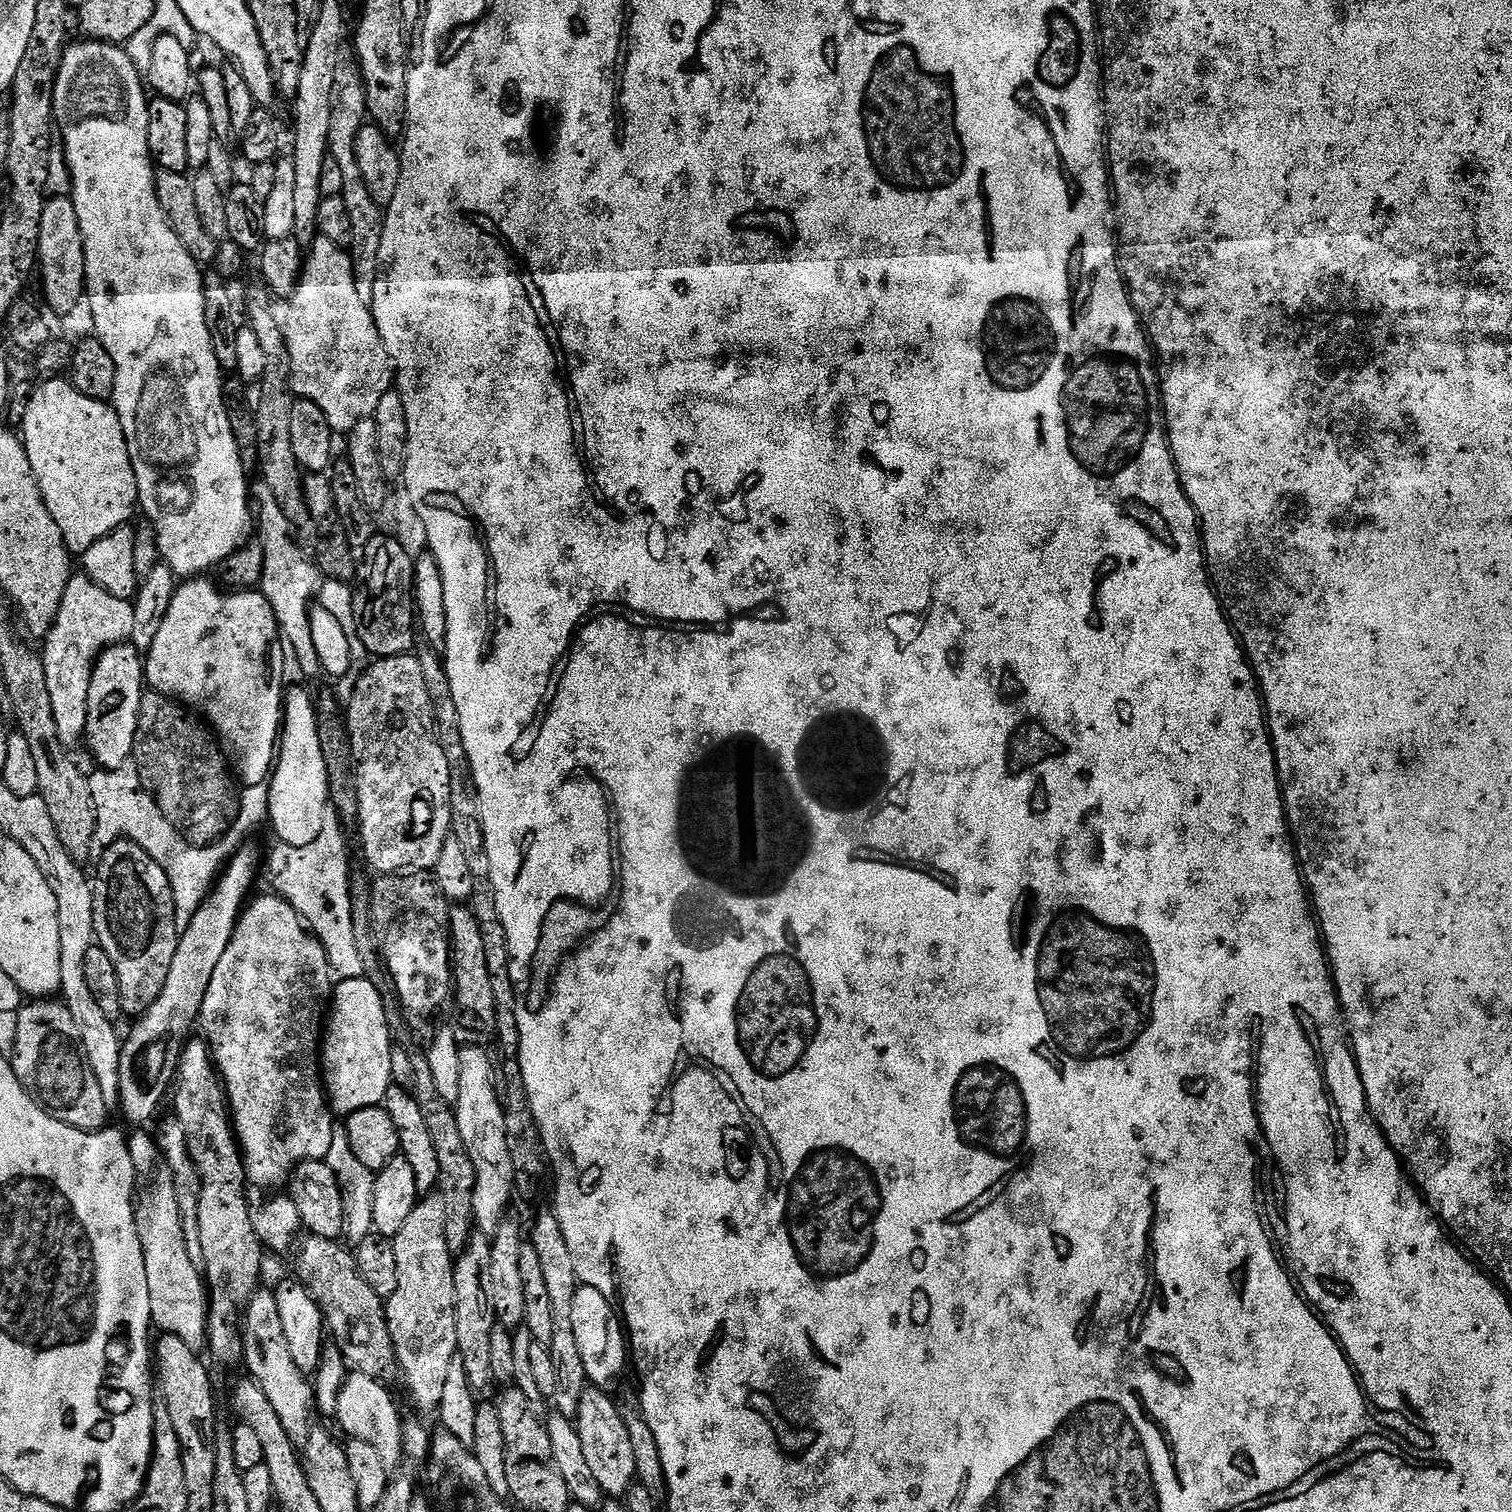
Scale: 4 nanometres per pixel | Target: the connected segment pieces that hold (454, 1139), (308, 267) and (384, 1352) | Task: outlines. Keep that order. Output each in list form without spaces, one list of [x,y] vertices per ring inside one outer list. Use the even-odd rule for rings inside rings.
[[[410,1051],[410,1062],[414,1062],[414,1086],[410,1089],[418,1102],[418,1110],[422,1110],[422,1118],[430,1129],[430,1138],[434,1141],[439,1164],[438,1195],[445,1203],[445,1235],[448,1251],[457,1256],[464,1251],[469,1238],[475,1231],[474,1223],[474,1190],[476,1186],[476,1170],[466,1142],[462,1142],[462,1130],[458,1130],[456,1109],[442,1094],[438,1094],[434,1082],[434,1073],[430,1070],[430,1062],[423,1051]]]
[[[317,235],[307,249],[304,270],[296,289],[287,298],[273,303],[272,313],[282,338],[286,340],[286,350],[290,352],[292,391],[297,397],[314,402],[318,410],[326,414],[326,422],[330,422],[336,434],[347,434],[358,426],[358,422],[373,419],[378,402],[382,402],[382,394],[393,391],[396,369],[386,350],[386,342],[382,342],[382,334],[378,334],[370,305],[362,302],[354,286],[351,255],[334,246],[330,238]]]
[[[305,1235],[298,1244],[300,1253],[296,1256],[294,1276],[316,1300],[331,1339],[332,1336],[336,1339],[333,1340],[335,1347],[343,1354],[349,1369],[384,1382],[387,1376],[398,1372],[394,1342],[390,1338],[388,1309],[385,1301],[380,1300],[366,1283],[366,1278],[362,1278],[355,1251],[348,1249],[347,1252],[342,1245],[340,1240]]]

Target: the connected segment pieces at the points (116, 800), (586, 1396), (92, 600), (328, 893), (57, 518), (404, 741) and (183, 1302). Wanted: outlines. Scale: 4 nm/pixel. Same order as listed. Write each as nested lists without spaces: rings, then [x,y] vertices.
[[[127,760],[116,768],[97,769],[89,775],[90,792],[95,806],[96,844],[108,847],[118,840],[134,841],[154,859],[154,862],[166,871],[170,880],[171,893],[174,895],[175,928],[182,933],[190,926],[201,906],[201,902],[211,892],[212,886],[223,871],[224,865],[238,849],[245,847],[246,838],[254,833],[263,823],[269,821],[270,786],[269,779],[257,786],[246,786],[241,789],[239,814],[234,823],[212,844],[207,847],[196,847],[180,831],[167,821],[166,816],[158,809],[153,796],[142,786],[136,761]]]
[[[589,1386],[582,1394],[582,1402],[578,1404],[578,1414],[574,1421],[578,1438],[582,1438],[582,1450],[586,1457],[586,1462],[590,1465],[590,1470],[594,1474],[598,1486],[602,1486],[605,1497],[620,1498],[628,1491],[628,1487],[636,1479],[634,1470],[634,1449],[630,1442],[630,1434],[626,1431],[626,1422],[622,1422],[620,1409],[617,1401],[607,1396],[607,1391],[596,1386]]]
[[[74,574],[66,586],[66,594],[62,594],[62,606],[58,606],[58,618],[54,618],[52,628],[43,637],[42,655],[46,666],[46,686],[50,689],[50,703],[54,706],[54,723],[58,726],[58,738],[70,750],[75,744],[85,739],[88,731],[88,699],[90,698],[90,678],[92,665],[100,657],[105,648],[113,644],[123,644],[131,641],[134,630],[134,606],[131,600],[119,600],[104,590],[92,579],[83,574]]]
[[[329,806],[322,822],[322,834],[318,834],[310,846],[277,843],[276,849],[266,856],[266,872],[268,868],[272,875],[271,891],[283,898],[299,914],[312,935],[320,939],[320,945],[326,950],[328,964],[337,981],[364,976],[362,954],[358,954],[358,942],[354,938],[352,881],[344,835],[344,825]]]
[[[67,379],[45,380],[48,381],[41,388],[39,385],[33,391],[26,406],[22,421],[24,449],[42,490],[46,510],[50,510],[54,522],[58,522],[58,530],[62,530],[62,538],[68,551],[82,554],[90,550],[90,546],[94,546],[98,538],[106,538],[106,534],[125,527],[132,511],[137,511],[140,495],[134,478],[134,466],[130,462],[130,450],[126,434],[122,430],[122,422],[111,403],[86,397]]]
[[[419,655],[382,656],[371,663],[361,674],[352,692],[352,701],[346,704],[352,756],[356,760],[360,807],[358,833],[364,843],[364,856],[377,874],[403,874],[409,870],[427,873],[435,869],[452,831],[450,762],[446,762],[436,733],[436,719]]]
[[[136,1130],[133,1136],[127,1137],[128,1150],[130,1152],[130,1162],[133,1163],[134,1174],[136,1175],[136,1191],[134,1196],[134,1207],[136,1209],[136,1233],[138,1234],[138,1242],[142,1242],[142,1258],[146,1258],[146,1286],[150,1286],[150,1314],[152,1315],[153,1325],[166,1336],[174,1338],[182,1338],[182,1342],[186,1342],[186,1346],[190,1346],[190,1350],[203,1353],[206,1348],[208,1338],[208,1290],[204,1283],[203,1275],[198,1269],[197,1263],[190,1258],[190,1252],[186,1250],[186,1234],[182,1230],[182,1214],[178,1210],[178,1194],[174,1194],[174,1174],[170,1170],[170,1166],[166,1162],[166,1158],[160,1153],[160,1147],[156,1144],[156,1137],[151,1131]]]

